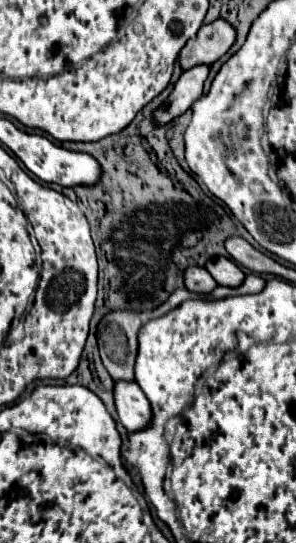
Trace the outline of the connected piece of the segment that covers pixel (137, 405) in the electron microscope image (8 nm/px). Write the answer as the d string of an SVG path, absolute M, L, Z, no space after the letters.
M116 380L114 382L114 404L118 412L118 420L128 432L136 432L146 428L152 418L152 408L144 392L136 382Z

